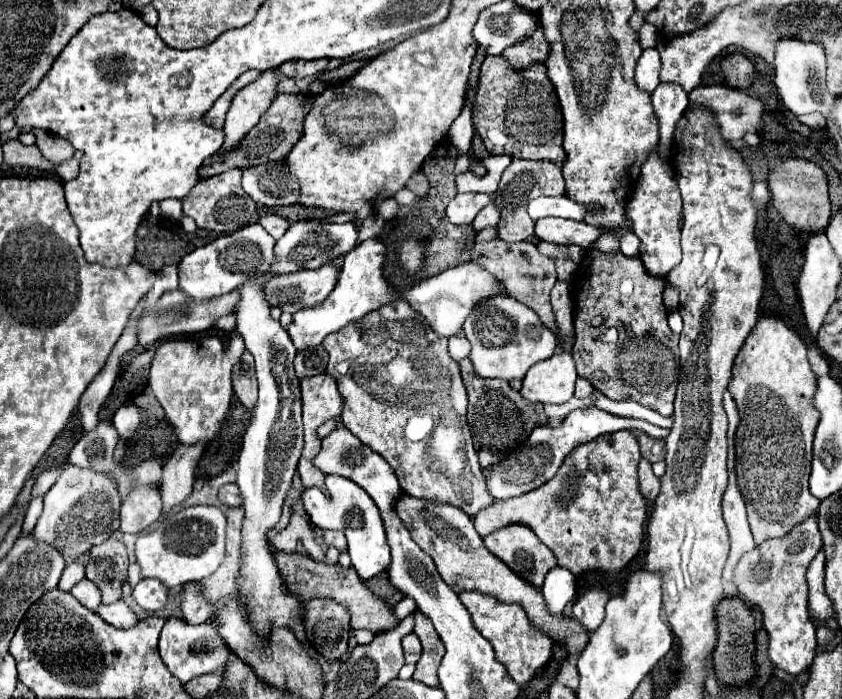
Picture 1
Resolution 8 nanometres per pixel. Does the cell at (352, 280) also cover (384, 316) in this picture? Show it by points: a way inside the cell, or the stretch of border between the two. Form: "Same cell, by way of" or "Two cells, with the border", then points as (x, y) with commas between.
Two cells, with the border (328, 335), (346, 327), (347, 323), (359, 320), (367, 315), (367, 313), (372, 313), (380, 306), (390, 303), (395, 295)

